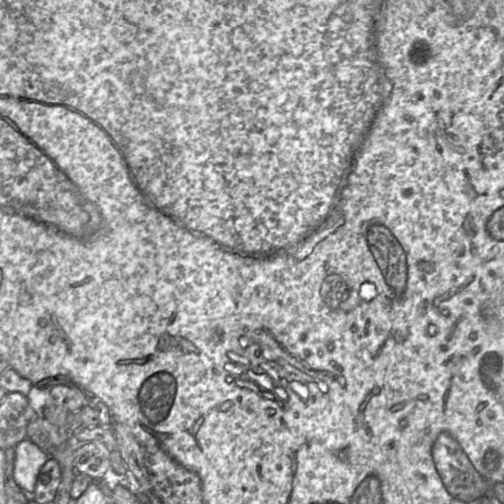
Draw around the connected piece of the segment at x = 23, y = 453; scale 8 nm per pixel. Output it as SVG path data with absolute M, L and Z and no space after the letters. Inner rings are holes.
M26 438L15 446L14 479L28 495L32 495L41 467L50 456L30 439Z

